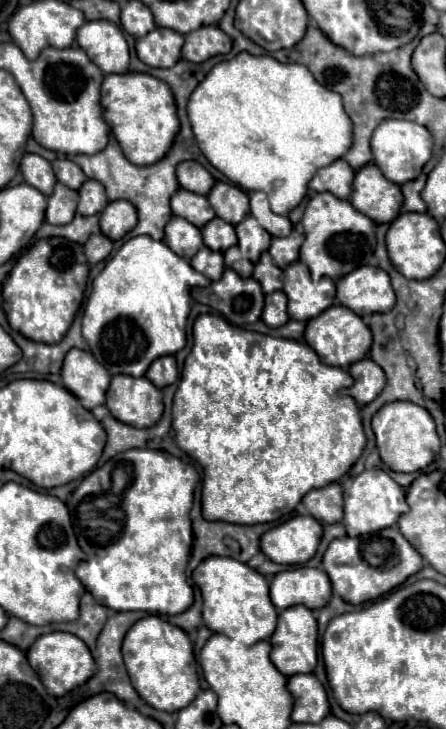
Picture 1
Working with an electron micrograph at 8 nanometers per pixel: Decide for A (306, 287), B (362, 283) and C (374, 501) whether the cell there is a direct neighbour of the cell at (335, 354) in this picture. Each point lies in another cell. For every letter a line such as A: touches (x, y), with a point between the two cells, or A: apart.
A: touches (321, 312)
B: touches (350, 309)
C: apart

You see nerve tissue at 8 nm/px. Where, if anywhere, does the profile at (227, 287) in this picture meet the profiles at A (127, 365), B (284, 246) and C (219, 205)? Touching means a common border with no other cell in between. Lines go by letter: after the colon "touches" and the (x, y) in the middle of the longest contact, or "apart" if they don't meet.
A: touches (197, 287)
B: apart
C: apart

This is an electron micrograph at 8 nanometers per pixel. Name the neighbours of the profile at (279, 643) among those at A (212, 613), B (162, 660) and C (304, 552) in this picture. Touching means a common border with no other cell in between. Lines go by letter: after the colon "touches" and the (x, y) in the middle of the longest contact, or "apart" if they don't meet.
A: touches (276, 625)
B: apart
C: apart

